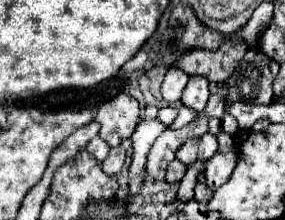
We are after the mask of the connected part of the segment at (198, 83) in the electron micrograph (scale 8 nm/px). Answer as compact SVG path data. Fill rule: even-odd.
M192 77L190 83L186 85L184 89L184 95L182 95L182 103L190 109L194 109L196 113L202 113L206 103L208 103L208 79L204 77Z

